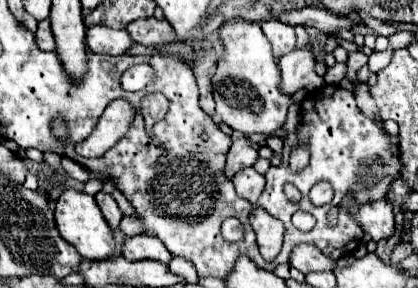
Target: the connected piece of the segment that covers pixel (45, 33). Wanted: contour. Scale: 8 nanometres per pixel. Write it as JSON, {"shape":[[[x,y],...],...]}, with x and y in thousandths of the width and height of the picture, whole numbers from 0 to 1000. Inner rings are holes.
{"shape":[[[120,69],[91,76],[86,153],[91,153],[91,167],[105,174],[105,181],[124,181],[124,174],[129,174],[129,125],[124,125],[124,97],[120,97]]]}

